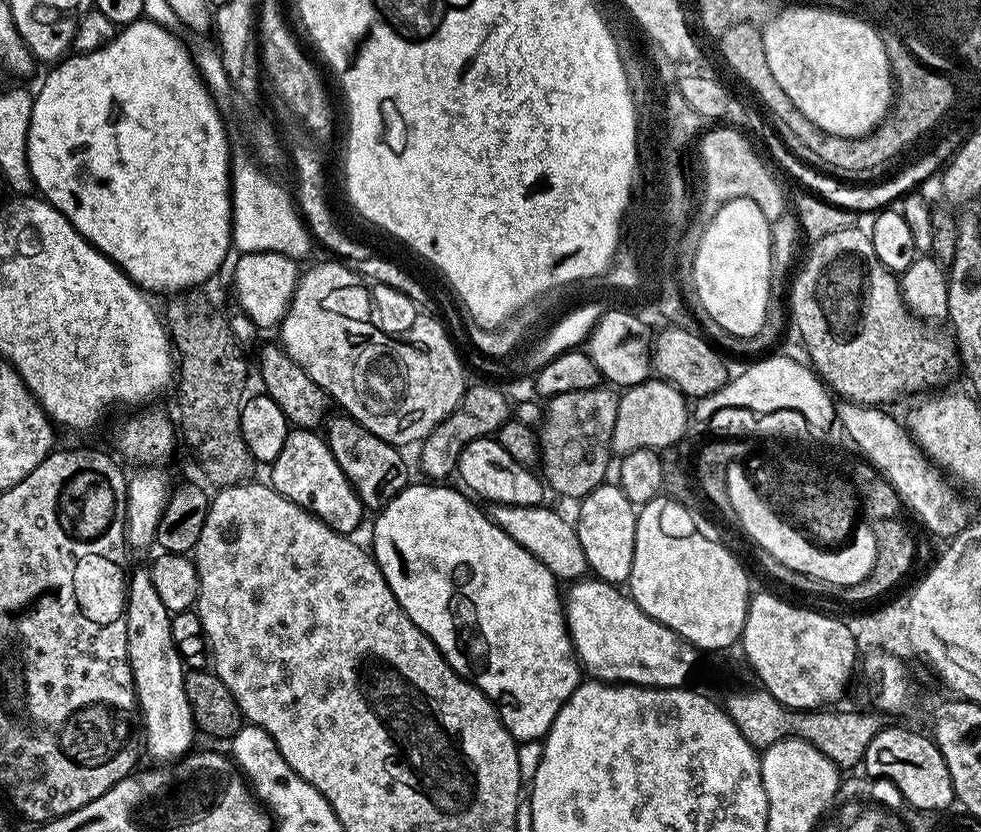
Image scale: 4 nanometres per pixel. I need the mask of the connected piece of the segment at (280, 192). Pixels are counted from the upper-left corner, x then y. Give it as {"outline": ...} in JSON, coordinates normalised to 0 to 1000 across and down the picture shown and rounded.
{"outline":[[[254,190],[253,194],[249,197],[244,197],[241,191],[238,191],[234,197],[234,220],[236,224],[236,296],[242,304],[248,305],[251,303],[282,303],[283,305],[292,305],[299,310],[307,310],[313,305],[317,298],[320,298],[320,290],[314,278],[313,269],[310,268],[303,246],[300,244],[299,237],[296,234],[295,227],[294,231],[285,221],[280,221],[276,216],[277,213],[265,197],[262,196],[260,191]]]}

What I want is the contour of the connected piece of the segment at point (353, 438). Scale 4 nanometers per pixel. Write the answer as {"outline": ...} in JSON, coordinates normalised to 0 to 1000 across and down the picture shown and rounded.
{"outline":[[[335,499],[332,505],[332,511],[334,510],[332,528],[336,541],[345,560],[349,560],[353,575],[359,581],[359,588],[366,594],[368,606],[390,607],[393,599],[403,596],[418,581],[416,558],[408,544],[411,542],[405,535],[396,534],[389,526],[385,526],[385,522],[377,522],[377,517],[373,517],[373,512],[364,510],[360,500],[346,499]]]}

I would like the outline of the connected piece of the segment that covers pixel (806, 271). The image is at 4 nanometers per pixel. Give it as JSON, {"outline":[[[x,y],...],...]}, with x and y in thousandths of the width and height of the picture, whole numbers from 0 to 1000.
{"outline":[[[877,272],[854,275],[831,290],[826,298],[820,319],[818,313],[805,337],[805,385],[811,388],[815,409],[824,422],[823,431],[841,463],[853,477],[873,486],[901,488],[916,471],[934,471],[956,460],[970,433],[972,438],[971,415],[966,415],[950,395],[953,393],[926,374],[917,352],[917,338],[895,315],[888,282]]]}

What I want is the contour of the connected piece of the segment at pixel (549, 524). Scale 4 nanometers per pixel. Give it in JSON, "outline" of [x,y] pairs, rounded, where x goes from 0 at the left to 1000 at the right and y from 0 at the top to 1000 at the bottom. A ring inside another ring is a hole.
{"outline":[[[507,606],[501,612],[499,619],[505,627],[528,656],[532,656],[563,686],[568,698],[586,700],[600,686],[599,672],[593,661],[593,651],[589,651],[586,629],[579,625],[571,615],[566,615],[560,608],[522,608],[520,606]]]}

